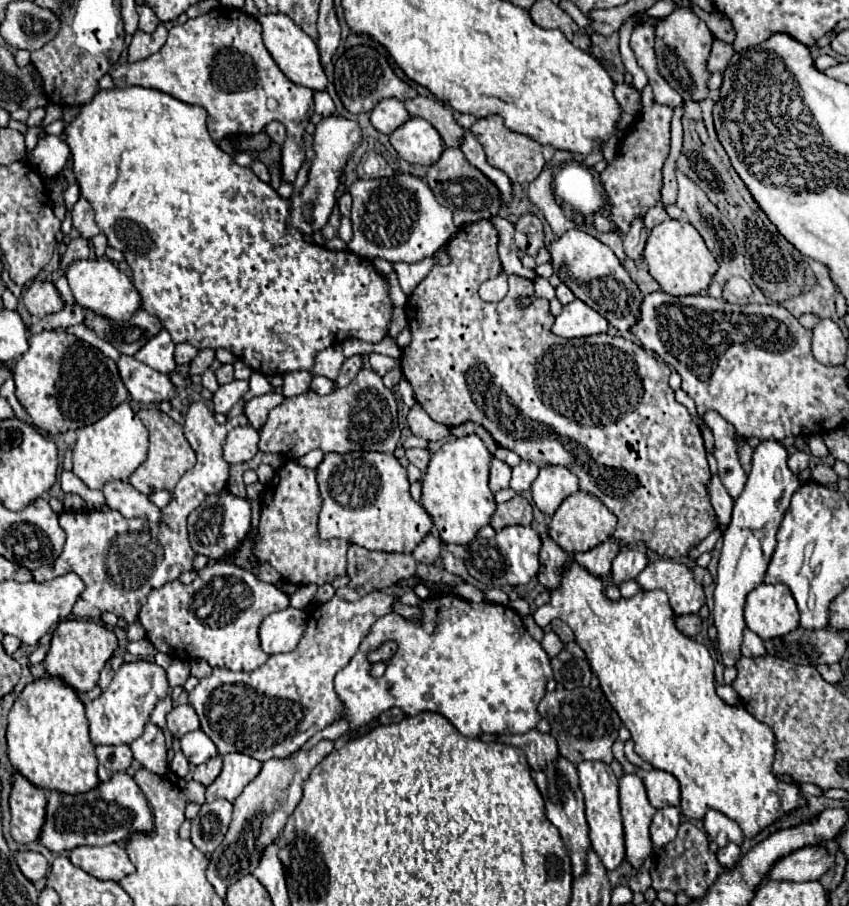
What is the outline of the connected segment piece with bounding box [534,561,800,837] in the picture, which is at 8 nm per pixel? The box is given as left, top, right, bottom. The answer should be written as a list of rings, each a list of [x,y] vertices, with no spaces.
[[[570,561],[564,571],[562,571],[562,577],[560,577],[560,587],[556,587],[554,591],[550,591],[550,601],[542,607],[538,607],[534,611],[534,621],[540,625],[540,627],[546,627],[552,619],[562,619],[564,623],[570,625],[570,629],[574,631],[574,641],[578,643],[578,647],[586,653],[586,659],[592,667],[592,671],[598,675],[600,679],[600,687],[606,695],[606,699],[610,701],[610,705],[616,709],[616,713],[620,715],[622,723],[628,727],[628,731],[632,733],[632,741],[636,741],[636,747],[634,751],[638,755],[642,755],[642,759],[646,759],[652,767],[656,769],[664,769],[668,773],[672,773],[678,783],[680,783],[680,809],[682,813],[688,817],[688,819],[702,819],[704,813],[708,809],[718,809],[720,813],[724,813],[726,817],[730,817],[732,821],[736,821],[740,825],[740,829],[744,831],[744,837],[754,837],[758,831],[762,831],[764,827],[768,827],[772,821],[776,821],[778,817],[790,813],[792,809],[796,809],[800,805],[800,789],[796,785],[788,785],[788,783],[782,783],[774,777],[772,773],[772,761],[774,761],[774,733],[768,725],[760,723],[756,717],[752,717],[744,707],[742,709],[736,709],[736,707],[730,707],[726,705],[718,695],[716,695],[716,687],[714,687],[714,661],[708,653],[708,649],[686,637],[682,631],[678,631],[676,623],[674,623],[674,611],[670,607],[670,601],[666,597],[664,591],[640,591],[636,593],[634,597],[630,599],[624,599],[620,597],[618,601],[612,601],[606,597],[606,591],[604,591],[604,581],[596,575],[592,575],[590,571],[586,571],[582,565],[578,565],[576,561]]]

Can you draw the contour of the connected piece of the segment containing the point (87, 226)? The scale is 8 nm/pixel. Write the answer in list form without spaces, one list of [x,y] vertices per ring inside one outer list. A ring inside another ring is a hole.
[[[80,197],[80,201],[72,209],[72,223],[80,231],[80,235],[86,239],[92,239],[100,233],[96,221],[94,221],[94,209],[90,207],[90,203],[84,197]]]

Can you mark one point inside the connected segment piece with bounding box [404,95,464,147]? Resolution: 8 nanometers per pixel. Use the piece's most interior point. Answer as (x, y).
(440, 117)

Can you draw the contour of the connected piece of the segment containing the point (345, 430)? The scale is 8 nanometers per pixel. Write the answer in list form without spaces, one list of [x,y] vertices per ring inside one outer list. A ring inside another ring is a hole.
[[[362,369],[344,389],[336,389],[324,397],[316,395],[314,391],[306,391],[274,407],[268,415],[266,425],[260,431],[260,451],[282,453],[290,459],[298,459],[312,449],[322,449],[324,453],[330,451],[394,453],[398,439],[400,439],[400,429],[398,429],[394,393],[384,387],[380,375],[376,375],[372,369]]]

